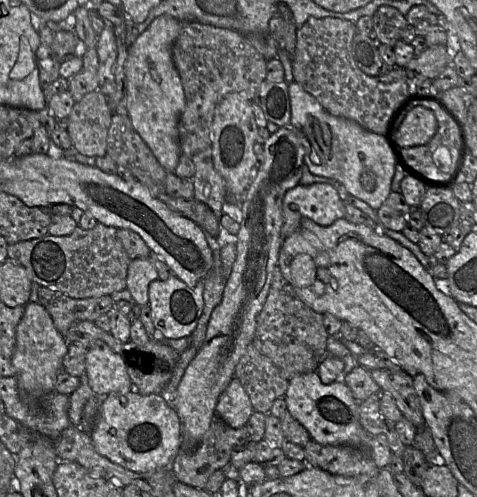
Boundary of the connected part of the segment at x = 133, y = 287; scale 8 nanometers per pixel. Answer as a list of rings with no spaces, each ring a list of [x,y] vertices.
[[[137,258],[130,261],[126,288],[132,295],[135,304],[149,305],[149,285],[156,279],[159,279],[159,276],[149,258]]]

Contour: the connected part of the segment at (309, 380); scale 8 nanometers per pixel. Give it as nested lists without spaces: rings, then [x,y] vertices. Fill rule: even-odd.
[[[316,371],[300,374],[288,381],[284,396],[286,408],[309,432],[312,440],[323,445],[353,445],[366,450],[380,470],[388,468],[393,452],[387,437],[366,431],[358,417],[358,402],[347,385],[332,382],[324,385]]]

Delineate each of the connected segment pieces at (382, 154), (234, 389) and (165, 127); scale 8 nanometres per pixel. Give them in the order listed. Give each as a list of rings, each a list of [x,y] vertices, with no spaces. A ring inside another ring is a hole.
[[[292,81],[288,86],[291,102],[291,127],[304,147],[304,161],[311,173],[339,181],[350,195],[378,210],[392,192],[391,183],[396,168],[393,152],[383,134],[368,131],[353,120],[331,115],[299,83]]]
[[[233,378],[227,388],[219,396],[215,414],[231,428],[246,425],[253,414],[250,398],[237,378]]]
[[[172,15],[155,18],[128,48],[124,65],[127,115],[133,129],[168,172],[174,172],[182,155],[178,123],[185,107],[185,94],[172,56],[172,47],[181,28],[182,22]]]

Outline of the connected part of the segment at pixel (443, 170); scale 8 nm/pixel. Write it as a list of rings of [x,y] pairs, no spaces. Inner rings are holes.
[[[422,101],[416,106],[422,106],[431,110],[438,123],[437,132],[425,145],[402,148],[402,156],[407,162],[410,172],[424,180],[424,183],[438,184],[447,182],[457,169],[461,155],[461,138],[456,124],[452,119],[434,102]]]

